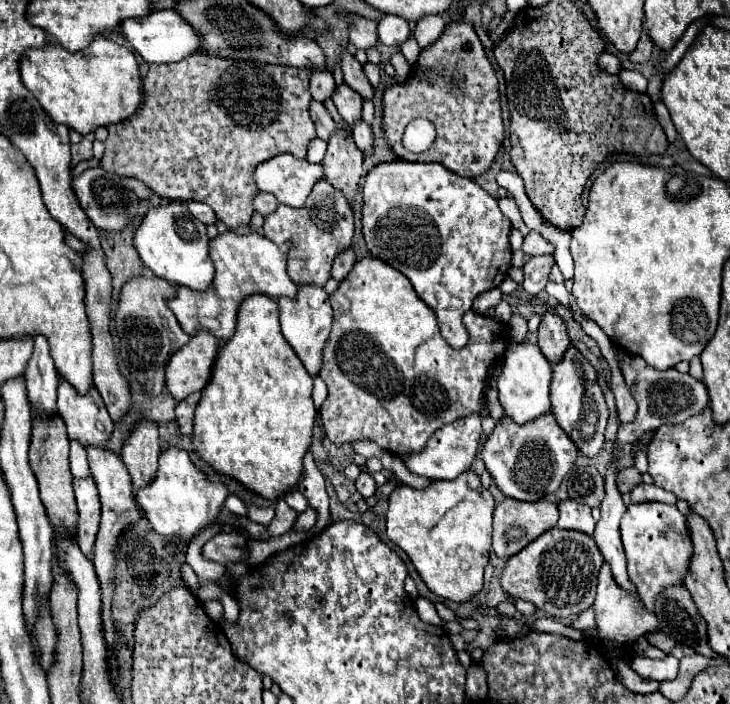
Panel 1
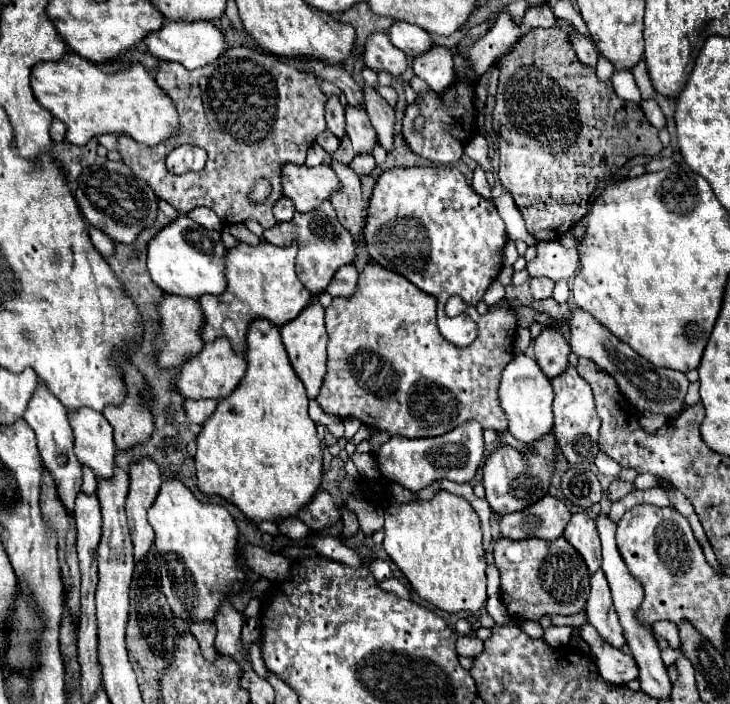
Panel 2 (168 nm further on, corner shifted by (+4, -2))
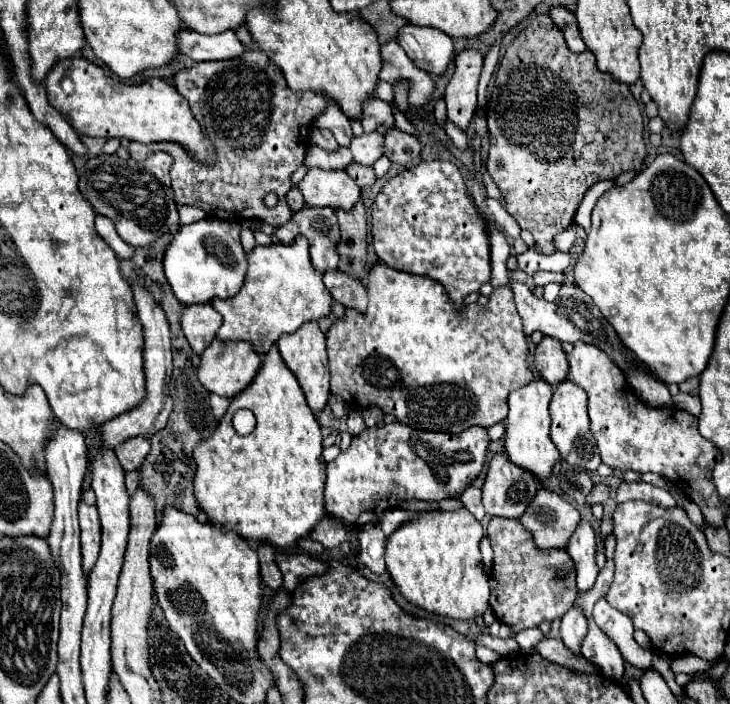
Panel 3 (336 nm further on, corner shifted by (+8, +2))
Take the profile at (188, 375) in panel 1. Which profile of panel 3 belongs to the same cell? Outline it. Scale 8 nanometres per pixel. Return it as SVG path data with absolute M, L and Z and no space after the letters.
M214 339L208 345L208 349L202 353L202 363L198 367L198 379L208 391L216 395L224 395L224 397L234 397L252 383L260 365L262 365L262 357L246 341Z

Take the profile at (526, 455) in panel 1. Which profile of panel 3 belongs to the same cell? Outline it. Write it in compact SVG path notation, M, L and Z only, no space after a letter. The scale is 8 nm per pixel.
M496 453L482 487L482 503L488 515L522 517L538 491L532 473L516 467L504 453Z

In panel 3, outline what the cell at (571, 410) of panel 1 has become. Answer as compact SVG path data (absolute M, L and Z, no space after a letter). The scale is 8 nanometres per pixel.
M572 381L560 383L556 387L552 403L550 403L550 417L552 417L550 437L556 445L556 449L560 451L560 457L572 467L596 471L602 461L600 461L600 453L596 449L594 435L590 433L590 419L588 419L588 411L586 411L586 393L584 393L584 389L580 389Z

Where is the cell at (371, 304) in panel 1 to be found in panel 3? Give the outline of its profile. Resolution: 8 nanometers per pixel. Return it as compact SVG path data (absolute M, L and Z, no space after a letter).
M378 263L368 277L368 311L366 315L360 315L354 309L346 309L346 317L338 319L328 335L328 363L330 363L330 391L334 395L340 395L346 403L350 403L356 409L366 409L370 405L378 405L384 413L392 413L396 415L396 419L400 423L412 425L414 429L426 429L426 431L444 431L444 433L462 433L464 429L470 429L474 425L480 427L492 427L494 423L500 423L506 419L508 415L508 395L512 389L520 389L524 387L528 381L534 379L534 375L528 369L526 357L528 357L528 341L526 335L522 331L522 321L520 315L516 313L514 307L514 295L508 287L496 287L490 295L488 295L488 303L482 307L478 303L466 305L462 309L456 309L450 301L450 297L446 295L444 287L438 281L432 281L430 277L418 277L418 275L410 275L404 271L396 271L384 263Z

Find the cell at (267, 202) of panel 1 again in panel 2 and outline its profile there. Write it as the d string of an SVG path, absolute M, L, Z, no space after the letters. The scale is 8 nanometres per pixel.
M280 197L272 209L274 209L272 213L274 213L274 217L276 217L278 221L290 221L290 219L294 217L294 213L296 213L292 201L286 199L286 197Z

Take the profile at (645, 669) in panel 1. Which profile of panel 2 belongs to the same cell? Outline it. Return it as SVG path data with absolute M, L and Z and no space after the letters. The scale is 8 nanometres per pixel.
M590 623L580 627L580 635L592 647L592 657L596 659L598 671L608 683L626 685L638 679L638 665L634 657L606 643Z

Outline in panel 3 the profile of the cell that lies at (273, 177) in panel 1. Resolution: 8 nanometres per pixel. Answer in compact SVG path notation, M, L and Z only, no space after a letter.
M310 169L298 189L310 207L332 207L350 211L360 199L360 187L346 171Z

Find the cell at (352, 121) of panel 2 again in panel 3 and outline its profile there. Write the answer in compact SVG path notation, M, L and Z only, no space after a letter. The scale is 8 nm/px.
M364 133L362 137L354 137L350 151L356 163L372 165L384 155L384 137L380 133Z

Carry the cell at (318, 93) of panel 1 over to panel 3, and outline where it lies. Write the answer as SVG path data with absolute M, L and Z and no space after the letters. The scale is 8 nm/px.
M328 105L328 109L314 121L314 129L330 129L336 141L340 143L340 147L350 147L350 141L354 137L350 121L336 105Z

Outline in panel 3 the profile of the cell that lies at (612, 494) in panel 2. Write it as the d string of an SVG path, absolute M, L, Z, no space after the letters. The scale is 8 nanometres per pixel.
M598 483L594 485L594 489L590 491L588 495L588 505L594 505L594 503L604 503L608 499L608 493L610 493L610 487L604 485L604 483Z

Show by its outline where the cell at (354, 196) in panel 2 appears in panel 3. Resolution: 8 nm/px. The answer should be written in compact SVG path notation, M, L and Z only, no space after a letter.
M362 201L356 203L352 211L336 209L338 225L340 225L340 265L338 271L348 273L350 277L362 279L366 273L366 255L368 255L368 223L366 223L366 207Z

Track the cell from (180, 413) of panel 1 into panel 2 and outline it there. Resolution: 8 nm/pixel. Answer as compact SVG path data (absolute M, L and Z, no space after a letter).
M198 399L198 401L184 401L184 411L186 411L186 417L192 425L202 425L216 409L216 403L218 401L212 401L212 399Z

